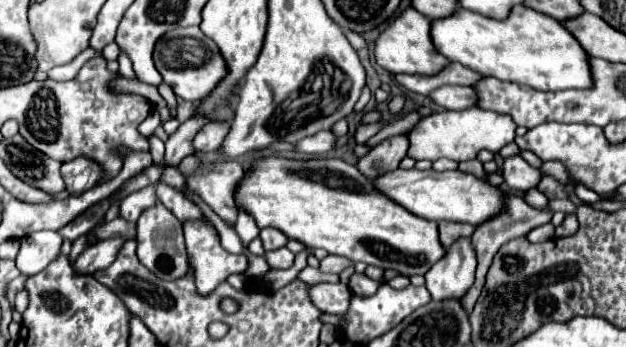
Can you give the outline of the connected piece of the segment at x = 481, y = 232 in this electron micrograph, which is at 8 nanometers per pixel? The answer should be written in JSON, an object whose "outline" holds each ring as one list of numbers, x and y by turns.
{"outline":[[508,195,510,197,510,213,506,213,506,217,498,217,498,221,486,221,486,225,478,225,474,235,472,235,472,247,476,251,476,259,478,259,478,267,476,267,476,281,474,285,470,287,470,293,466,293,466,297,462,297,462,309,466,313,472,313,474,309,474,303,476,299,480,297,482,289,484,289,484,277,488,273,488,267,492,263,492,257,498,253,498,249,506,243,506,241,512,241,516,237,524,237,530,229,534,227,540,227,544,223,550,223,552,221,552,215,554,211,552,209,536,209,536,207,530,207,520,195]]}

